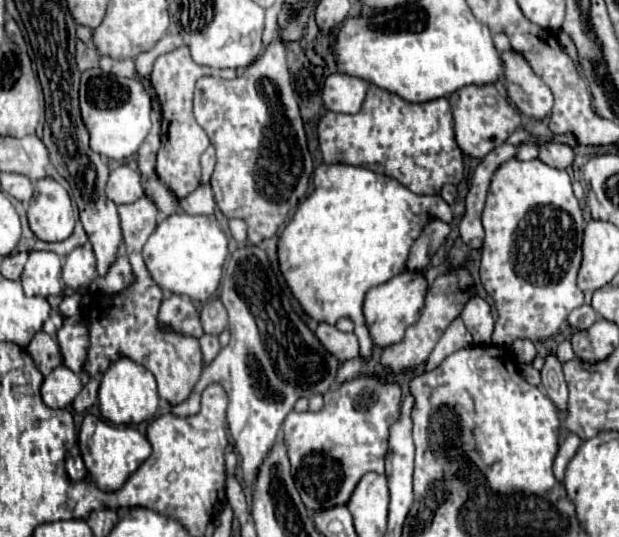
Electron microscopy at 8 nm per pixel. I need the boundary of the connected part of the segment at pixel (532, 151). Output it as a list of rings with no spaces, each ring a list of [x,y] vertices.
[[[525,142],[525,144],[521,144],[521,146],[517,148],[515,160],[533,160],[533,158],[537,158],[537,154],[539,154],[539,148]]]

